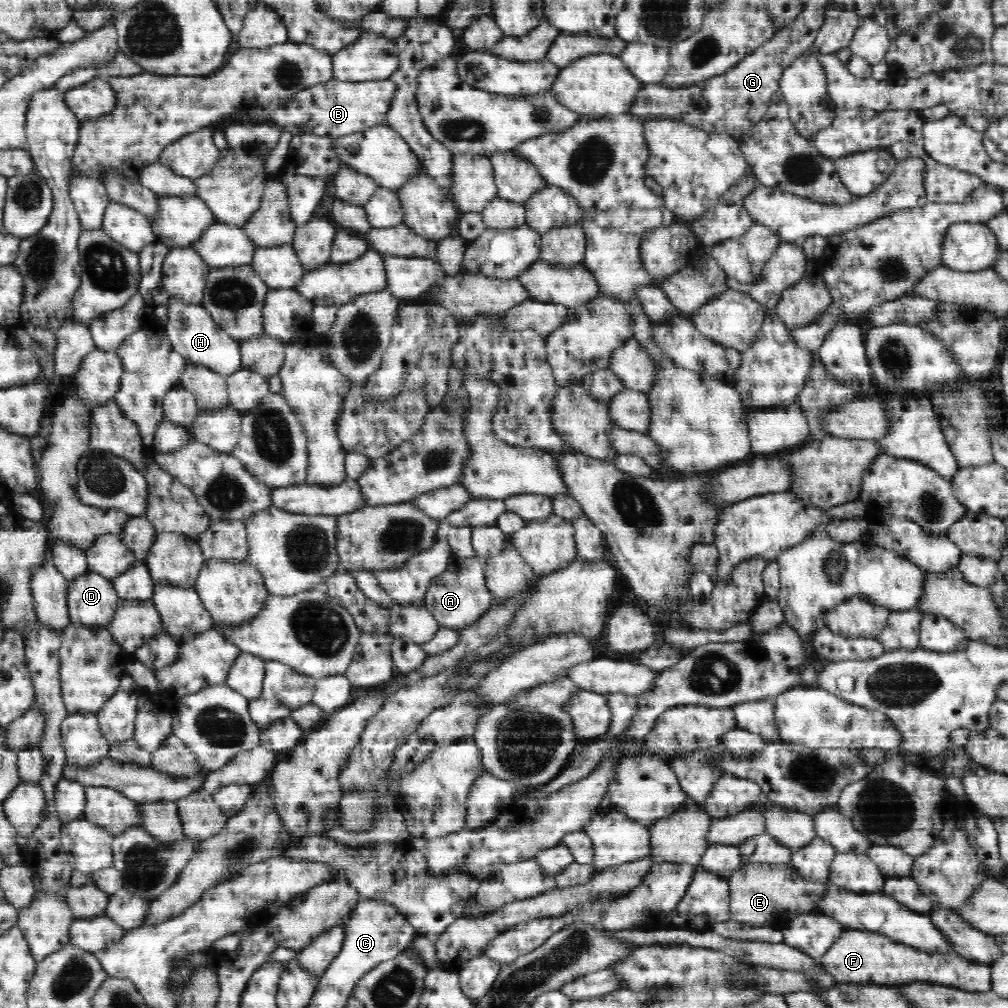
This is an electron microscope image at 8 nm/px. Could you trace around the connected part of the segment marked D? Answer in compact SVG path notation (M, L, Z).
M87 572L68 580L67 605L70 622L104 628L113 618L121 599L113 581Z

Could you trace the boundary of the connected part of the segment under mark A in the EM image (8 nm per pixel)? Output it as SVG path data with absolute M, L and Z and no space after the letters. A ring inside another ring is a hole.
M478 556L472 558L454 557L448 568L429 583L421 603L430 611L441 627L462 630L475 623L483 614L488 612L488 606L495 598L488 590L485 581L485 562Z

